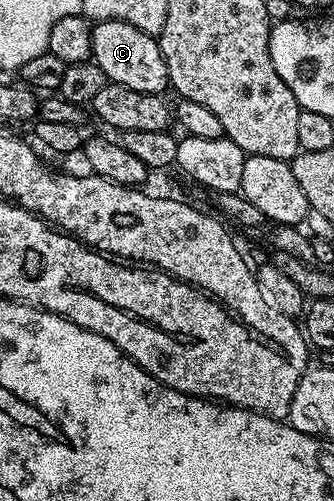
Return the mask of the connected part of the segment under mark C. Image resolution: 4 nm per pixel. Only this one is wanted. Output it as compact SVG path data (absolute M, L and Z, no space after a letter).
M109 20L93 26L92 61L105 73L109 82L135 88L135 92L164 95L170 89L169 73L163 60L160 41L154 35L126 22Z

